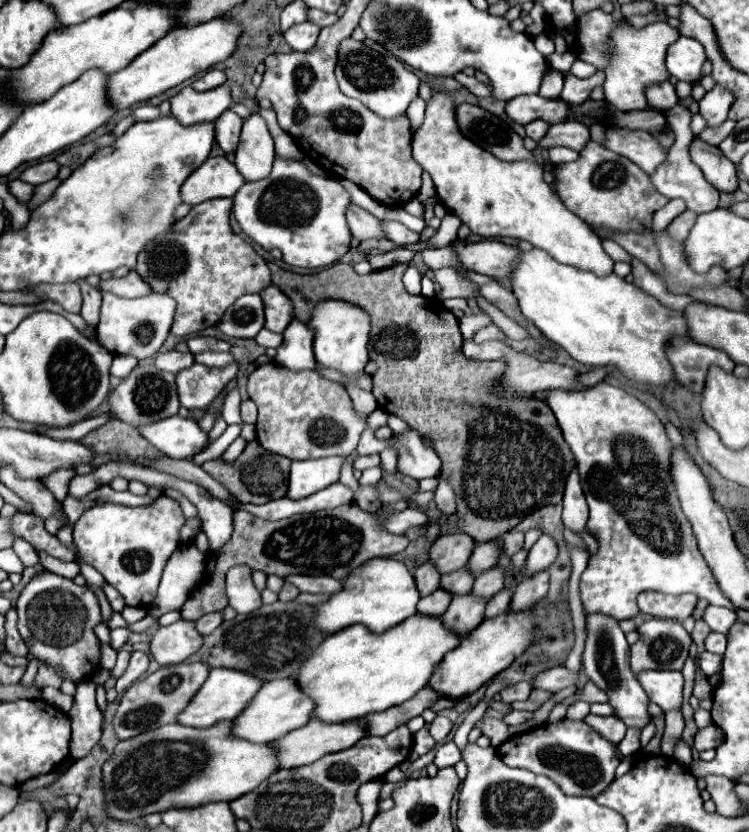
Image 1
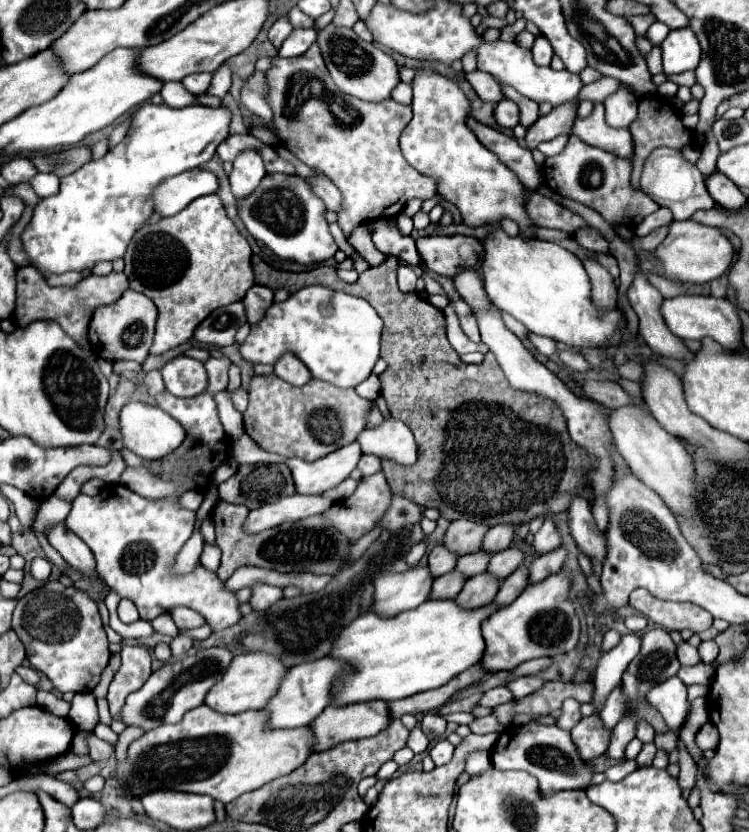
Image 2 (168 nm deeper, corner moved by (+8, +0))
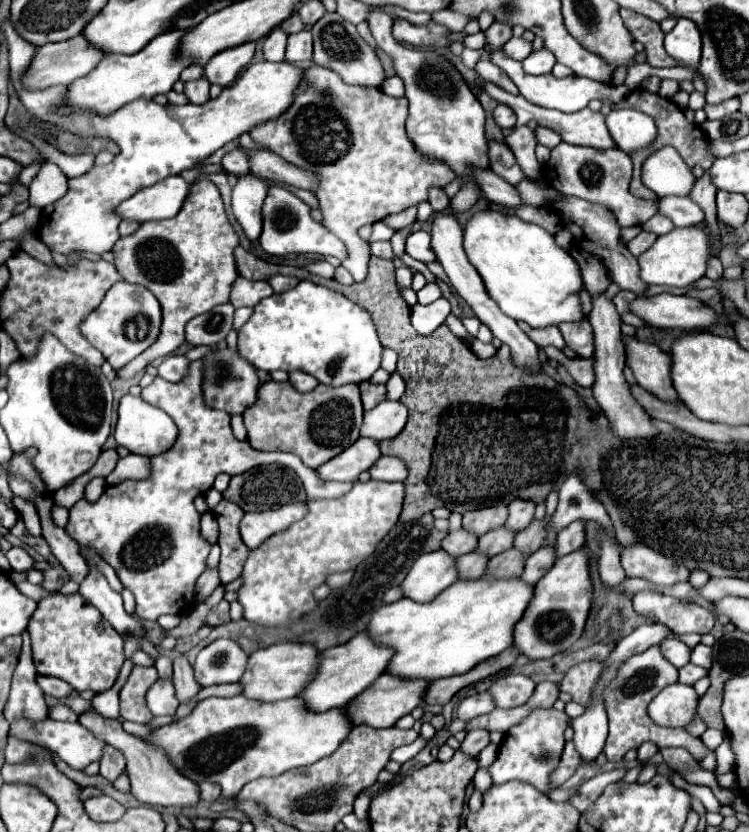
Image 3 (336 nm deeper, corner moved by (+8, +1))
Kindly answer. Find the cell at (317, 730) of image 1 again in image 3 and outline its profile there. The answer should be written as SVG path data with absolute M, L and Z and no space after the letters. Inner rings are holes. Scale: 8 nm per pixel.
M380 676L342 710L352 726L366 724L370 728L390 728L398 718L410 714L416 706L420 706L420 690L424 690L424 686L428 686L428 682L400 682L392 676Z

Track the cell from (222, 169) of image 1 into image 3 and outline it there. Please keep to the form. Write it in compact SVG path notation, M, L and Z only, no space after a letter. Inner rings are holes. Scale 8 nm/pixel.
M168 176L166 180L142 188L132 198L124 200L116 212L124 220L136 220L136 222L148 222L148 220L164 220L178 214L182 208L188 192L190 182L186 182L182 176Z

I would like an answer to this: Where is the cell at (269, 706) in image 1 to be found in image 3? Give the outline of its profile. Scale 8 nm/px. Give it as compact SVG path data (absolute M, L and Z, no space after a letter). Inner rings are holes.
M366 632L356 634L356 638L352 638L344 646L334 646L334 648L322 650L318 656L316 676L312 676L312 680L302 688L298 698L304 702L304 706L310 712L326 712L332 708L342 708L384 672L384 666L388 664L390 654L392 652L388 648L376 646L366 636Z

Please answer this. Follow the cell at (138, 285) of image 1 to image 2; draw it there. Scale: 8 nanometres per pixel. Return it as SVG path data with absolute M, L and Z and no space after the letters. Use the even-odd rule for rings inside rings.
M20 267L18 269L18 299L16 299L16 311L14 319L18 327L28 327L28 323L34 323L36 319L50 319L56 321L74 341L80 349L90 351L90 343L86 339L88 323L92 319L94 309L108 305L116 301L122 291L128 289L128 279L124 273L108 273L108 275L88 275L82 281L78 281L74 287L50 287L40 271L36 267Z

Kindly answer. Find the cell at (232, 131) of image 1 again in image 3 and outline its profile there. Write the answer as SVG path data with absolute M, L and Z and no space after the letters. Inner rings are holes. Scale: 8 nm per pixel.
M234 148L230 150L224 158L222 158L222 166L226 172L232 172L236 176L242 176L242 174L248 174L250 168L248 168L248 154L242 150L242 148Z

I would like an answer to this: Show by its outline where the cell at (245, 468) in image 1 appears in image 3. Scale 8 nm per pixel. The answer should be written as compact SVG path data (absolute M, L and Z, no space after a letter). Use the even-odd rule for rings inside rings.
M270 464L270 466L256 466L244 474L232 476L228 490L224 492L224 498L228 502L238 504L244 512L260 512L260 510L270 510L288 502L306 502L306 494L302 488L300 478L296 476L294 470L282 466L282 464Z

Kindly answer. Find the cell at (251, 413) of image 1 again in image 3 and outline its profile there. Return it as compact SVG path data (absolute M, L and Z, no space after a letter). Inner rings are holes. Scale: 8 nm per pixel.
M212 346L212 350L204 358L204 400L208 402L208 406L224 410L228 414L242 414L248 406L252 406L252 402L256 402L260 380L252 364L248 364L240 354L230 352L226 346Z

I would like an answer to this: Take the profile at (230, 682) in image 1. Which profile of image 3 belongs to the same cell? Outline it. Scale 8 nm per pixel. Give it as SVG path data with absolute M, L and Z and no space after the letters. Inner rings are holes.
M284 642L260 648L248 656L246 672L240 678L242 696L258 702L276 702L298 696L298 692L306 686L306 682L314 676L318 650L312 644L300 642Z

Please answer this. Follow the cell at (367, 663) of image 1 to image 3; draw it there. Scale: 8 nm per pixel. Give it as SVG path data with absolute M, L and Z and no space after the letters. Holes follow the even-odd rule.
M520 578L510 580L458 580L448 590L440 592L432 602L420 604L412 602L410 598L402 598L394 604L380 606L370 622L368 622L368 636L384 648L392 650L392 658L384 670L384 674L392 674L398 680L438 680L456 674L466 674L476 664L504 652L512 644L512 626L524 614L534 586L520 582Z

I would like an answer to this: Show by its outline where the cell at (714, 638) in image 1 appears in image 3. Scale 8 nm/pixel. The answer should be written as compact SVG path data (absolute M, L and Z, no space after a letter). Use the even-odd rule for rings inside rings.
M698 644L698 646L692 650L690 662L696 664L696 666L710 668L710 666L712 666L712 648L710 648L710 646L704 646L704 644Z

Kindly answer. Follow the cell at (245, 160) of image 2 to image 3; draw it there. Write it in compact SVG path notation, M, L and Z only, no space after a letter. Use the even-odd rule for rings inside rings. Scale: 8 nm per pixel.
M252 172L240 176L236 186L232 188L232 210L248 240L258 240L260 236L260 206L264 202L266 192L268 180Z

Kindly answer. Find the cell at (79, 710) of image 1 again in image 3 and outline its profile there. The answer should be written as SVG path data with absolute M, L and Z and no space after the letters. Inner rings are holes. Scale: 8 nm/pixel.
M104 746L104 752L102 752L102 758L100 758L100 774L104 778L108 778L110 782L114 782L120 772L126 768L126 758L120 750L116 750L114 746Z

